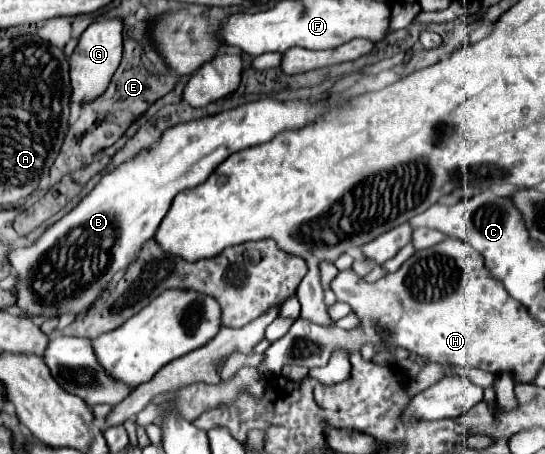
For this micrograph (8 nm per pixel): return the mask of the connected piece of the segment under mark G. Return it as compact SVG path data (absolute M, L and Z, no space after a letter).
M105 18L105 20L89 24L89 28L81 34L75 52L71 54L73 100L87 102L101 96L107 90L111 76L115 74L121 62L121 50L123 50L123 20L121 18Z

